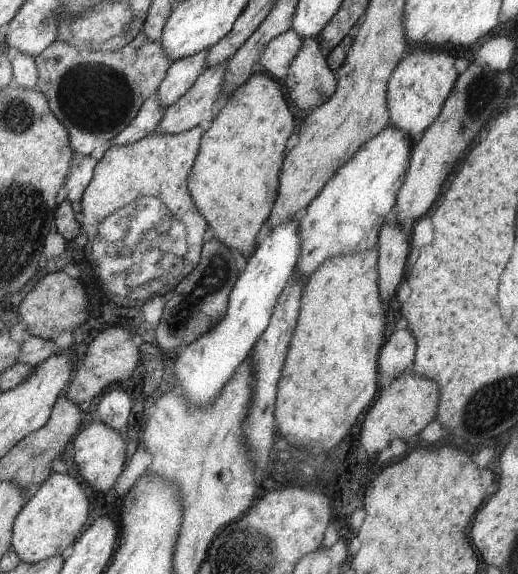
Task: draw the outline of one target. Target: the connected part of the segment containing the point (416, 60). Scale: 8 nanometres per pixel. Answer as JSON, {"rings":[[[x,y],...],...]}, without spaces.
{"rings":[[[413,48],[389,77],[386,89],[387,108],[390,125],[409,135],[410,142],[415,146],[422,134],[435,122],[443,103],[453,90],[460,72],[453,65],[455,58],[449,50],[433,48]]]}

